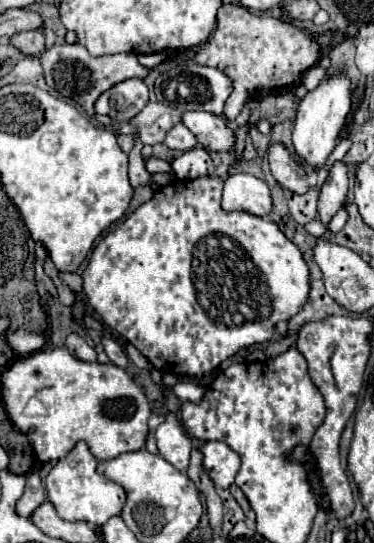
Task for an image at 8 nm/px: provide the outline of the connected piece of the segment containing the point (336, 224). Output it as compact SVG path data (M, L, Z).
M343 206L343 208L341 208L341 210L339 210L335 216L333 216L333 220L329 222L329 230L331 230L333 234L337 234L337 232L339 232L339 230L345 226L347 216L349 216L349 214L347 214L347 208Z

